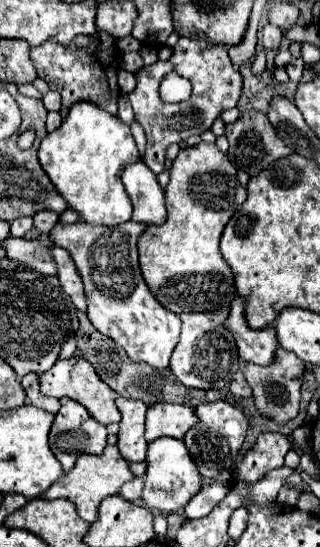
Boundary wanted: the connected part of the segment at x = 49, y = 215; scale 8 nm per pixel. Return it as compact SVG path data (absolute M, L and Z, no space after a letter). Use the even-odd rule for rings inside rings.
M43 210L43 212L35 214L35 216L33 216L33 220L35 220L35 228L47 234L47 232L51 232L51 228L57 224L59 216L57 216L57 212L51 212L51 210Z

